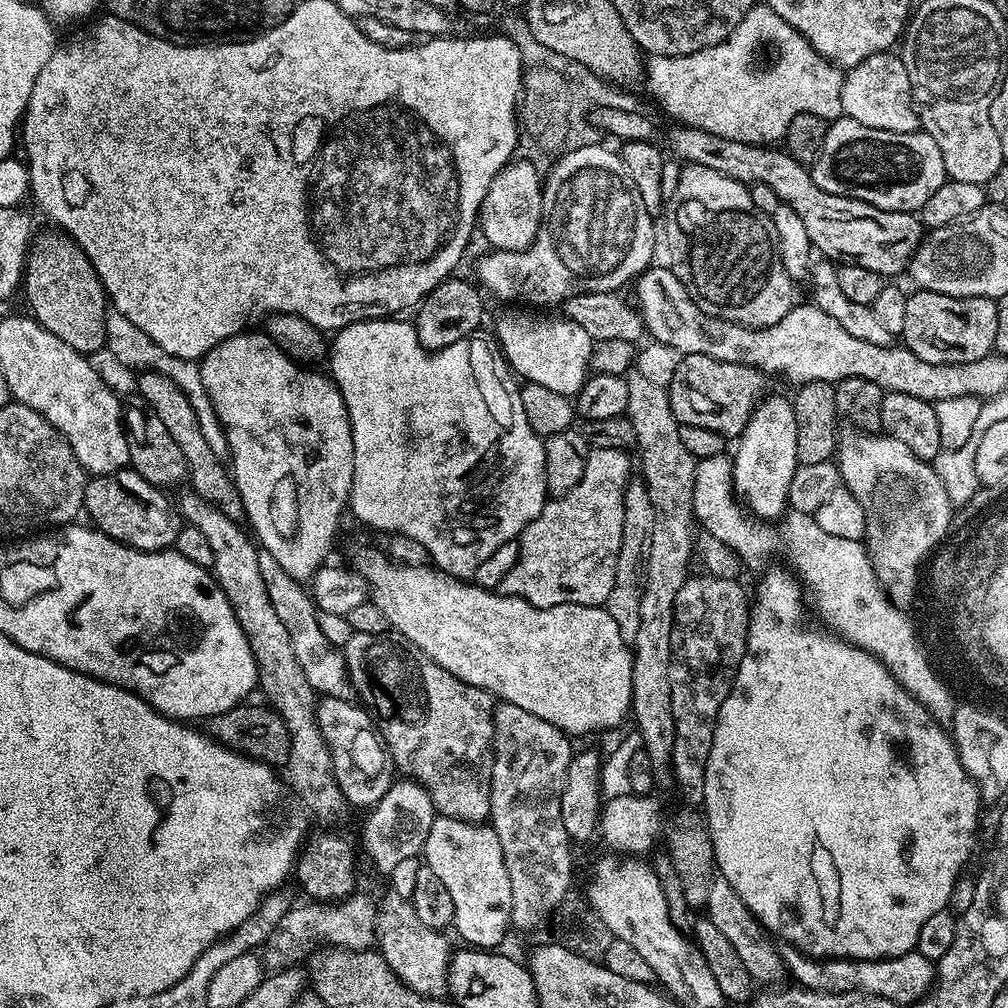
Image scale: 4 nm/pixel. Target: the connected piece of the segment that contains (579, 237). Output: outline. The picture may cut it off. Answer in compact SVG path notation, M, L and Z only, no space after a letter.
M593 142L587 144L585 148L579 148L573 152L563 153L559 157L560 160L552 169L549 170L548 176L543 181L544 190L544 218L543 223L546 225L541 227L540 232L536 235L534 241L529 248L523 252L501 252L499 250L489 251L489 256L484 256L477 266L476 272L480 275L479 283L485 289L489 288L494 295L500 299L500 302L520 302L523 301L528 306L550 306L546 304L561 305L565 300L572 296L581 296L582 294L590 294L591 292L616 292L620 290L623 284L631 285L633 281L639 277L641 272L648 271L653 263L652 251L656 248L656 232L652 229L653 213L646 210L646 206L642 206L642 198L638 198L638 190L634 186L634 178L630 178L630 174L626 174L626 166L622 162L622 158L612 149L599 148L599 143Z

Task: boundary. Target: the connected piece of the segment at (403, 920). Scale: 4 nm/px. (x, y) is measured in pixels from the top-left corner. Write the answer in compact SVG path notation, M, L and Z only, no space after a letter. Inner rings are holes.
M388 894L384 901L379 901L376 910L376 942L380 957L394 970L397 978L412 992L420 996L444 998L448 991L448 961L450 947L443 931L426 926L418 918L411 899Z

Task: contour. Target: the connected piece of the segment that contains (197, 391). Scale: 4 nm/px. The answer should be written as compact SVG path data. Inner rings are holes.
M115 310L109 311L106 318L106 334L108 335L107 351L112 351L112 356L118 363L125 364L128 368L136 368L135 370L151 370L166 374L166 378L170 378L170 382L174 382L174 386L178 386L178 390L182 390L182 394L190 398L190 406L194 406L194 414L198 414L198 430L202 430L210 450L214 450L214 454L218 454L220 460L227 461L230 456L228 433L224 425L220 423L218 414L206 394L206 386L202 386L199 363L194 360L180 360L177 356L166 354L166 350L162 350L162 346L155 344L145 332L138 330L138 326L130 322L130 318L126 318L121 312Z

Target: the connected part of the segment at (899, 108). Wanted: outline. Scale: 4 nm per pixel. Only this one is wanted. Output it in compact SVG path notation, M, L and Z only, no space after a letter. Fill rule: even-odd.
M892 50L879 52L858 62L858 66L847 69L842 86L844 115L874 130L915 132L921 127L921 122L918 105L912 99L910 74L906 74L903 59L894 53Z

